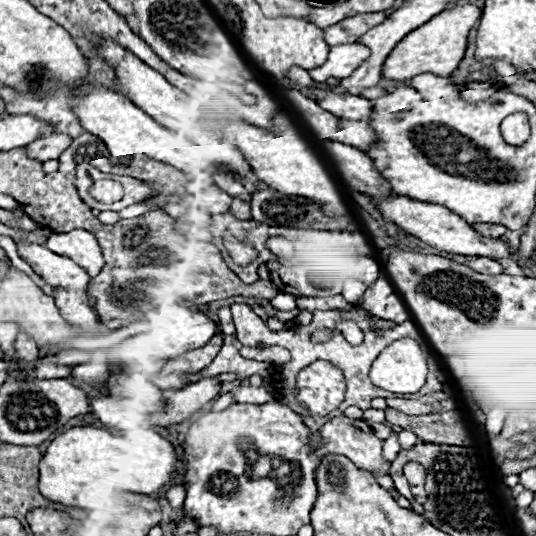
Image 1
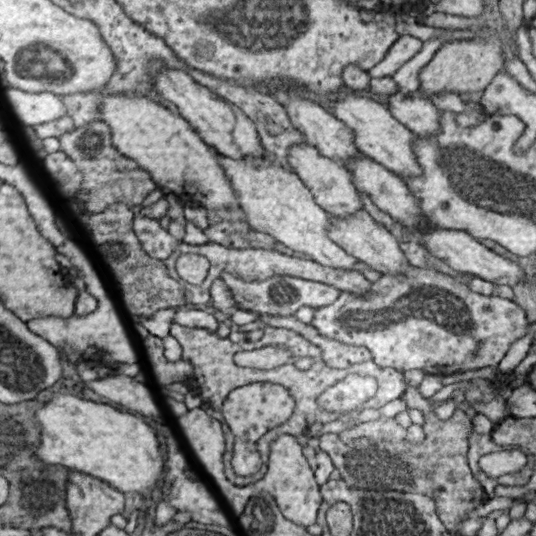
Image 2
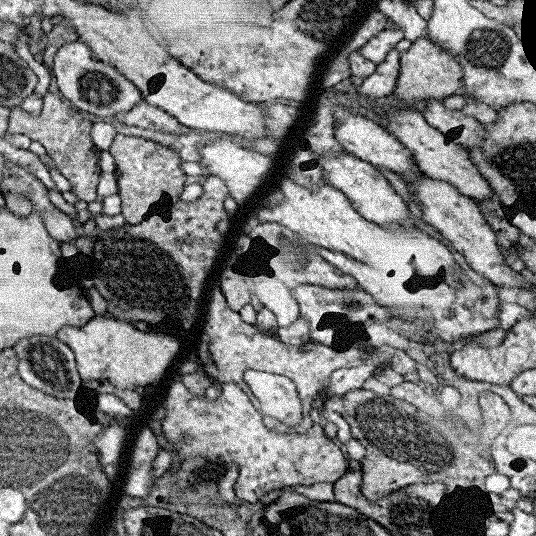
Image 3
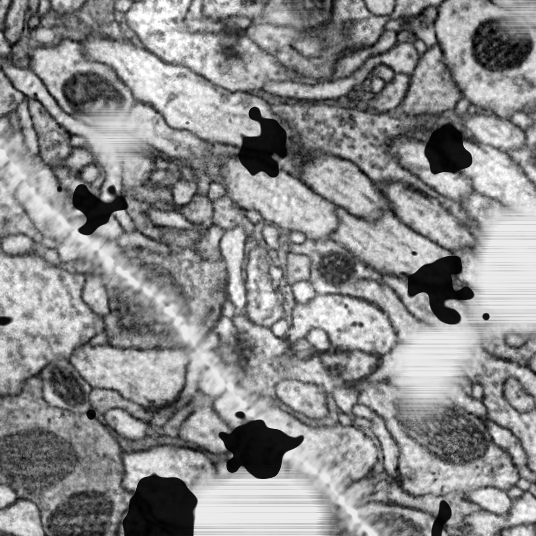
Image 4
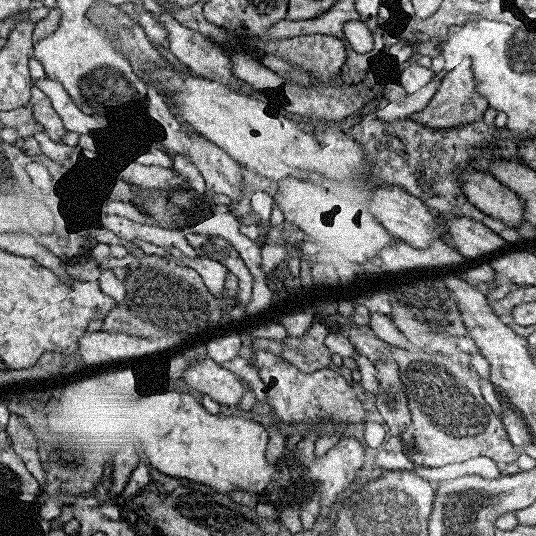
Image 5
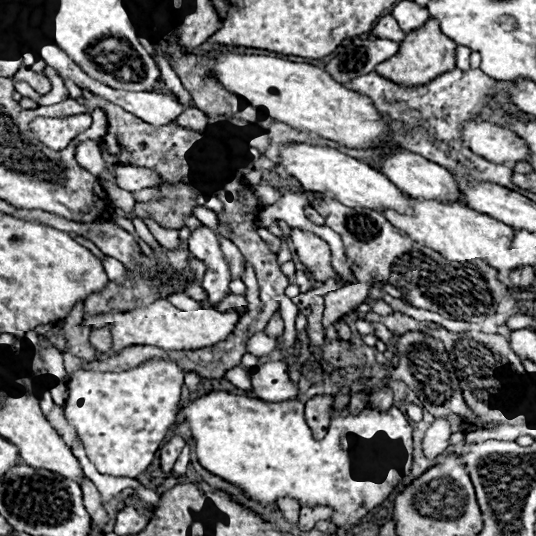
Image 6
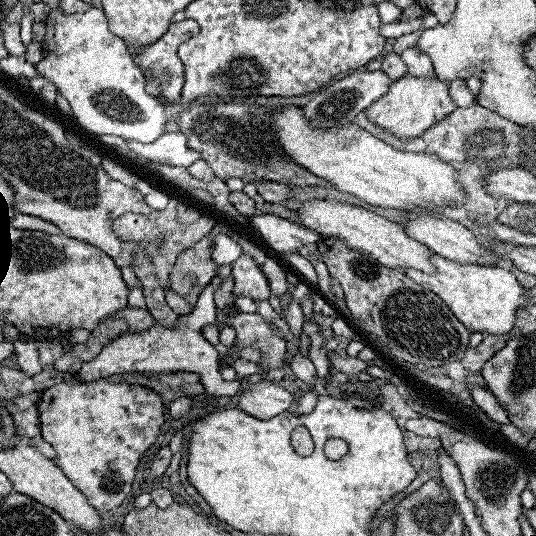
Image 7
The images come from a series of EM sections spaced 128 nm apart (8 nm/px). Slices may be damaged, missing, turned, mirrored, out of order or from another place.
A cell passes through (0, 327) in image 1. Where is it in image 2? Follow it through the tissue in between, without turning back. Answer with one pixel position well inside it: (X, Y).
(14, 366)

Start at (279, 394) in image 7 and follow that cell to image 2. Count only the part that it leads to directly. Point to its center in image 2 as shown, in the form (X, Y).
(125, 391)

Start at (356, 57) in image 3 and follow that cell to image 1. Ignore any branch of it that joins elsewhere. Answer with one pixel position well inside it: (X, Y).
(298, 76)

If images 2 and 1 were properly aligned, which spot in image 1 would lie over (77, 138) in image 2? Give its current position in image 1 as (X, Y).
(83, 156)

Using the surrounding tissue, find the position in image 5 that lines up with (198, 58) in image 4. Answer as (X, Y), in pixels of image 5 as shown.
(205, 53)

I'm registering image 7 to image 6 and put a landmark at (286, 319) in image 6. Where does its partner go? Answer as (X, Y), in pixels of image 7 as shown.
(267, 338)

